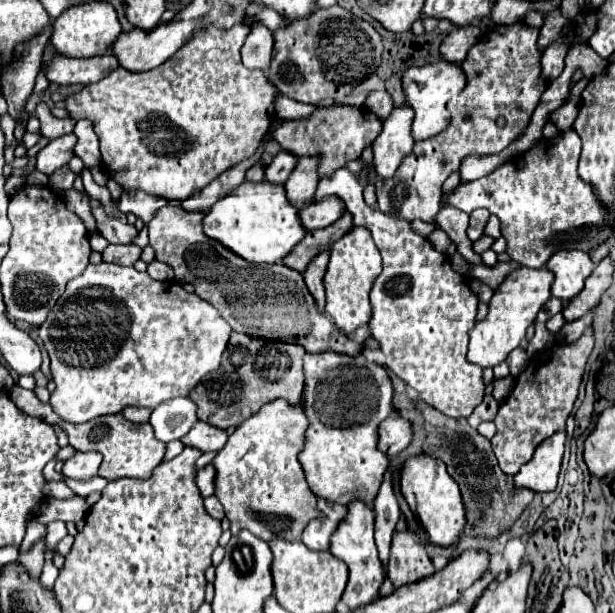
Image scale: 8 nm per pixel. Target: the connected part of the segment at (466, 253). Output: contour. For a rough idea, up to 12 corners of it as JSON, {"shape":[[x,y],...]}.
{"shape":[[443,206],[435,222],[469,262],[483,264],[466,233],[467,213]]}

